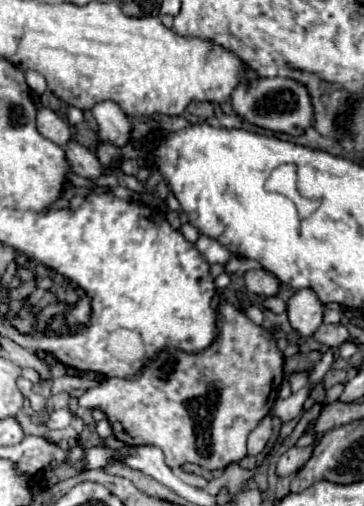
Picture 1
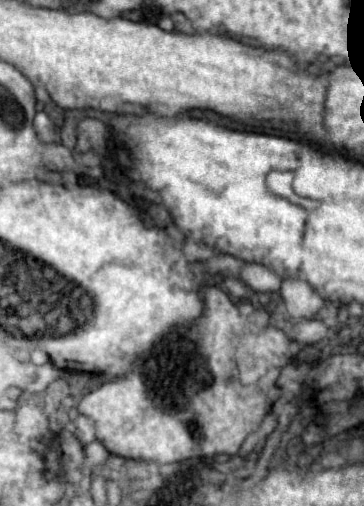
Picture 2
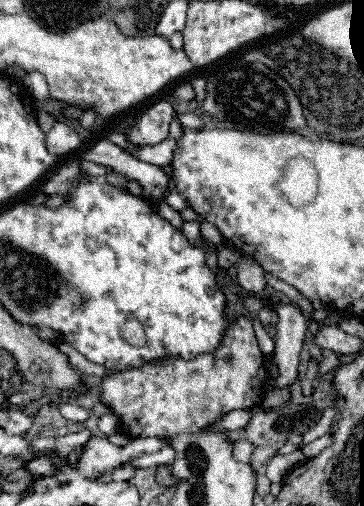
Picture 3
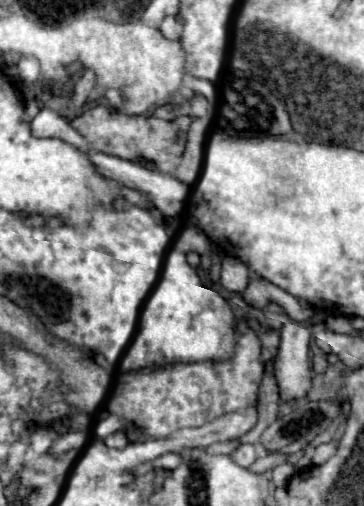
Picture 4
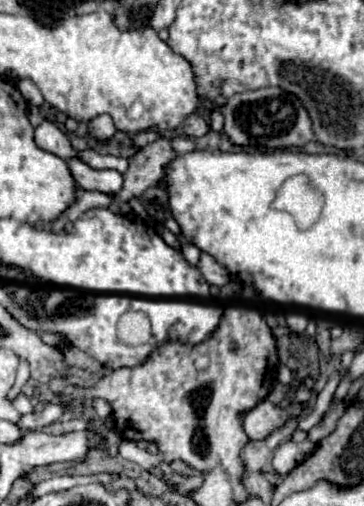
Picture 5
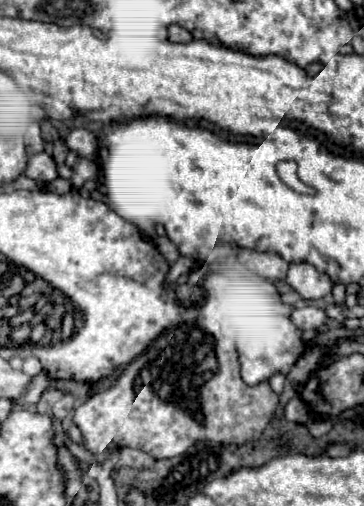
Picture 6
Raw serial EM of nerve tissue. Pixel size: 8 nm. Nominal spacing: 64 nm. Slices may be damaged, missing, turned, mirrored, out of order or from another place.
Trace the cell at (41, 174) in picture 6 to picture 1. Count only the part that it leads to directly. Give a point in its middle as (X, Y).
(83, 162)

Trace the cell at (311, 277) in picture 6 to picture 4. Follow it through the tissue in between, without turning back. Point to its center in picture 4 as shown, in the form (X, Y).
(293, 360)

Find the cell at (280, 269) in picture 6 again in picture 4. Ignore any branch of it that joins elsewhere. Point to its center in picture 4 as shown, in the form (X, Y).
(236, 273)

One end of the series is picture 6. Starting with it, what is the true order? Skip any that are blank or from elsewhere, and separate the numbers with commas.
6, 2, 1, 5, 3, 4

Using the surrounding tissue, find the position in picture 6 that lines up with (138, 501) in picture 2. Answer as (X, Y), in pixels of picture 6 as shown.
(145, 490)

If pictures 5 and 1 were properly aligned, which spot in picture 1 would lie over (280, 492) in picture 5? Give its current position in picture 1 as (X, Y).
(278, 501)

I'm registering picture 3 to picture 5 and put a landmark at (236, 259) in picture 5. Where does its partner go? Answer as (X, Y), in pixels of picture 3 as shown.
(231, 228)

